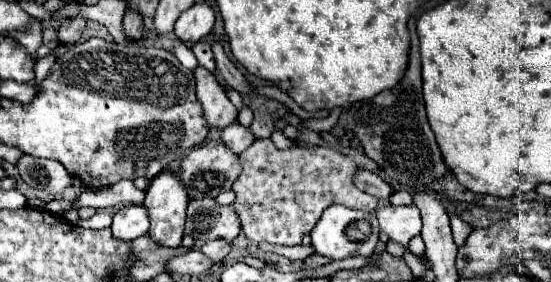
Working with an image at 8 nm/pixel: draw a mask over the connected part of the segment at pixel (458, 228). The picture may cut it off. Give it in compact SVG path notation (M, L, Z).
M450 207L448 211L450 211L450 225L452 225L454 241L456 241L456 245L462 245L464 239L466 239L466 235L474 229L474 223L472 223L472 221L464 221L464 219L460 219L456 213L452 213L452 211L454 211L452 207Z

